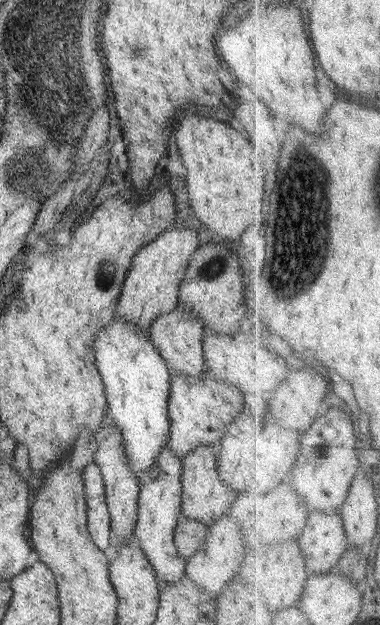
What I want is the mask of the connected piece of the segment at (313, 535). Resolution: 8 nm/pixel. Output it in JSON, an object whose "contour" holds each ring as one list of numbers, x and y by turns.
{"contour":[[341,511,312,513,308,529,300,538,300,545,304,550,304,556,308,558,309,570,312,575,325,575,326,571,330,573,339,568,344,554,352,547]]}

